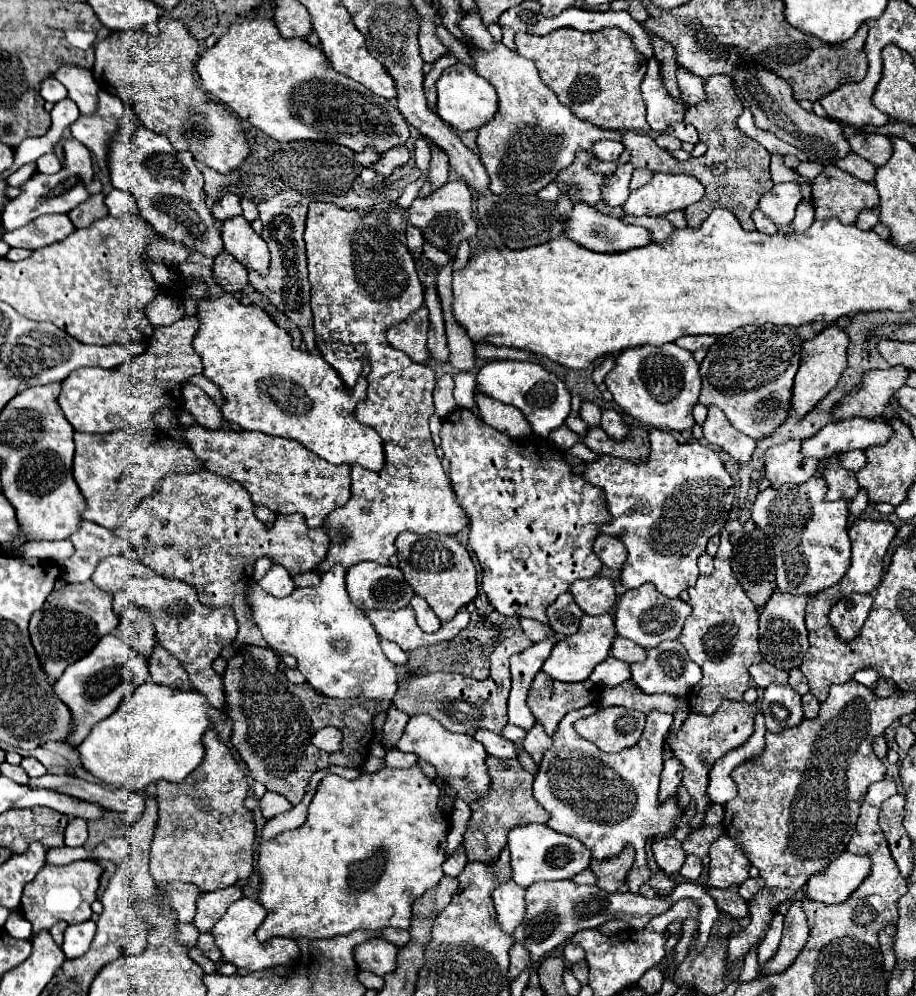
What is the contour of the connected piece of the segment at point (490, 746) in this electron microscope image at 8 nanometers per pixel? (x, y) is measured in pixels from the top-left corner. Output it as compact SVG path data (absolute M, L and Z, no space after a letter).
M479 729L475 733L475 739L485 747L485 751L493 757L499 757L499 759L511 759L511 757L517 757L517 747L515 743L507 741L505 737L493 733L493 731L487 731L487 729Z

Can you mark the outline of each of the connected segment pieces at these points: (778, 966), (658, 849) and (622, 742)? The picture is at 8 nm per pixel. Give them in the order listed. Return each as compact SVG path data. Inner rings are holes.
M795 901L785 915L785 929L783 929L781 945L777 953L763 965L761 975L785 971L795 961L795 955L801 953L801 949L805 947L807 935L809 935L809 927L807 927L805 913L801 909L801 901Z
M673 835L661 837L657 843L653 841L651 851L653 851L653 857L655 857L657 867L663 873L667 873L667 875L677 873L681 869L681 865L685 863L685 857L687 857L685 851L681 849L681 843Z
M601 707L591 717L575 721L577 733L605 753L617 753L635 745L643 727L645 715L627 707Z

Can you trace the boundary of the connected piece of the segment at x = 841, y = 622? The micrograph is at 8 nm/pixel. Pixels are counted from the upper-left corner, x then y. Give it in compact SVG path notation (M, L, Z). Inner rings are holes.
M853 593L841 599L829 613L831 625L837 629L843 641L851 641L861 631L869 611L871 611L873 597L871 593Z

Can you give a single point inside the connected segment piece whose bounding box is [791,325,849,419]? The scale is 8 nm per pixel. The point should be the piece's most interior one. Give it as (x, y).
(824, 358)

